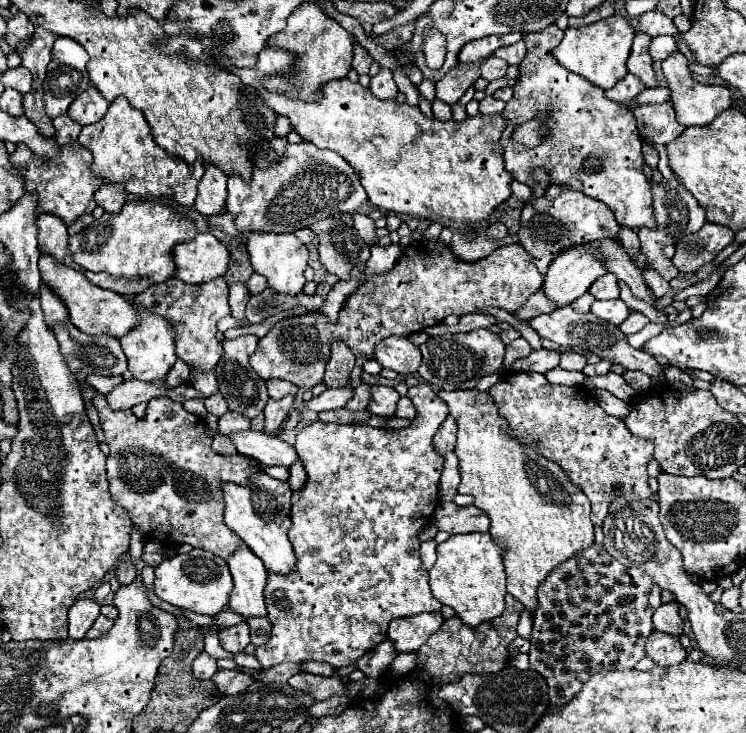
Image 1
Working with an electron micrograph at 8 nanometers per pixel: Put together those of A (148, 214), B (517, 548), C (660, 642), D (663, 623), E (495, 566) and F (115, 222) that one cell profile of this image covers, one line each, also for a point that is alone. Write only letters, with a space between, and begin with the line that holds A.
A F
B
C
D
E

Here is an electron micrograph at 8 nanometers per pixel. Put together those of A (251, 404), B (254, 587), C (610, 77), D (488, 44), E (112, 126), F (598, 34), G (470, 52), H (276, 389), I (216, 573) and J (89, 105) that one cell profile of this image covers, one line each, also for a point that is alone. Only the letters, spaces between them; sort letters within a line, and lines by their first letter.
A
B
C F
D G
E
H
I
J

